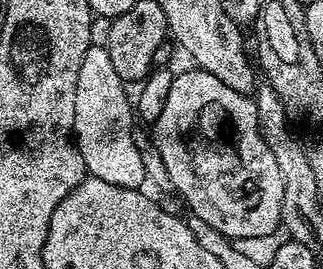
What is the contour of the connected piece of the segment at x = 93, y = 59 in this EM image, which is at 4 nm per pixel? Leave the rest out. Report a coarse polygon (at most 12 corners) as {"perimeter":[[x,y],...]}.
{"perimeter":[[90,46],[73,132],[92,177],[143,180],[135,106],[109,51]]}

